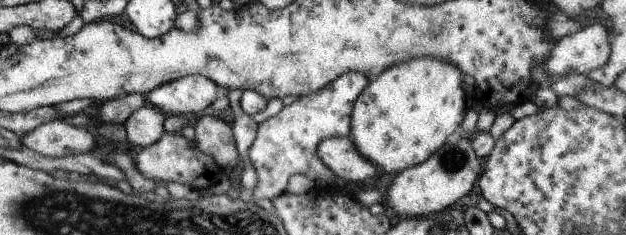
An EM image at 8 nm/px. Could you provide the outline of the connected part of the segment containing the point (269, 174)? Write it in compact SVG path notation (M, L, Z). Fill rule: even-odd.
M345 72L329 85L309 95L298 97L283 106L272 117L257 124L255 138L250 144L248 160L255 168L257 189L255 197L271 200L285 191L286 182L292 174L304 174L315 181L316 186L334 186L338 179L316 156L317 144L328 137L348 137L350 113L358 95L366 86L366 78L358 72Z

